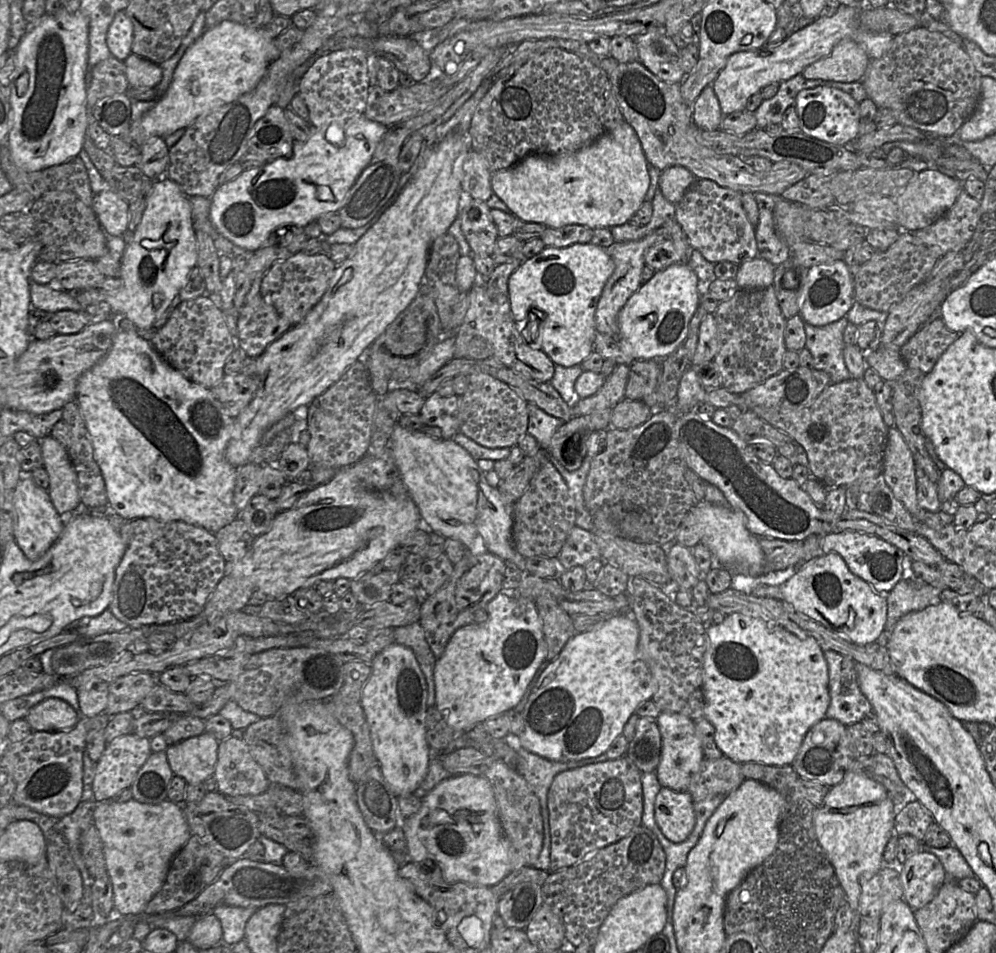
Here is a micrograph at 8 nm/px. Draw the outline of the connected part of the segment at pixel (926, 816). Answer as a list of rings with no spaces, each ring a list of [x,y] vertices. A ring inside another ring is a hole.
[[[915,800],[897,810],[894,823],[894,833],[898,836],[911,835],[919,842],[924,841],[929,826],[934,822],[930,811]]]

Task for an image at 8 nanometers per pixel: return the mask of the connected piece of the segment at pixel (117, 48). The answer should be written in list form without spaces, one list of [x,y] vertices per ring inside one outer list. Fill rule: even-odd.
[[[125,10],[115,14],[109,26],[106,43],[111,55],[119,61],[124,60],[132,53],[133,25],[125,14]]]

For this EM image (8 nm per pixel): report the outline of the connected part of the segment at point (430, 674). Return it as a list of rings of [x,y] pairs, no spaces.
[[[420,622],[394,628],[395,643],[410,648],[424,674],[427,684],[427,706],[435,706],[434,667],[437,658],[434,656]]]

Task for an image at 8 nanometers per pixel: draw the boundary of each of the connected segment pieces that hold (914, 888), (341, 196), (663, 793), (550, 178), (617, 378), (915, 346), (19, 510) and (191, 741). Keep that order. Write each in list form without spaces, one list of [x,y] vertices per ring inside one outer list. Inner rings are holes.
[[[923,851],[912,855],[900,872],[903,899],[913,911],[922,908],[937,895],[945,875],[943,864],[935,855]]]
[[[361,115],[347,122],[344,142],[334,145],[310,126],[309,138],[294,140],[289,156],[245,169],[233,180],[219,185],[210,197],[212,224],[236,246],[255,252],[268,245],[268,238],[274,232],[276,238],[282,240],[286,233],[281,232],[288,226],[303,228],[322,214],[338,212],[357,177],[370,163],[387,129]]]
[[[661,787],[654,808],[655,820],[669,841],[681,843],[689,837],[696,818],[694,800],[688,792]]]
[[[625,121],[578,151],[559,155],[531,154],[509,168],[491,173],[493,194],[510,209],[511,214],[521,221],[550,228],[577,224],[594,230],[625,224],[645,201],[649,186],[649,163],[637,134]]]
[[[617,364],[594,395],[580,399],[573,406],[573,416],[582,416],[606,408],[612,409],[624,398],[629,372],[630,365]]]
[[[941,317],[927,321],[900,349],[909,369],[929,374],[959,334],[951,331]]]
[[[29,474],[17,484],[14,497],[14,539],[25,556],[36,561],[58,540],[65,526],[65,519],[55,509],[48,491],[38,487]]]
[[[208,732],[188,738],[174,745],[168,746],[166,755],[174,775],[183,778],[187,784],[203,783],[212,777],[218,761],[219,741]]]

